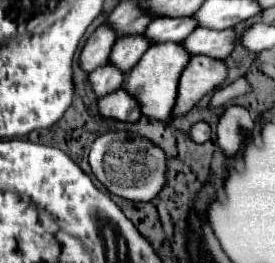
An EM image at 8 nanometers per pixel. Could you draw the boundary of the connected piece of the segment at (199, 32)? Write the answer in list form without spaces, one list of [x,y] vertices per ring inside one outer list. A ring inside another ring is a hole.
[[[197,27],[191,35],[187,35],[181,45],[189,55],[207,55],[211,59],[225,59],[233,51],[233,29],[205,29]]]

